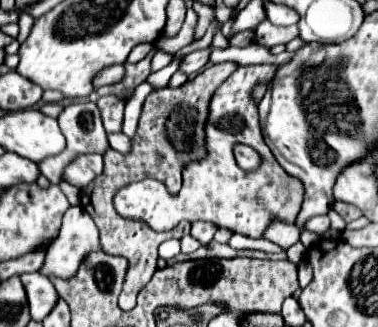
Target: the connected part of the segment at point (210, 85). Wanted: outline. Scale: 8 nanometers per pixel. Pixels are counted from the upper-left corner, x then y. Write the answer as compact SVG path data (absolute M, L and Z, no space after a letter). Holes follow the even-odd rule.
M222 62L202 70L200 74L194 76L194 80L188 80L180 88L160 88L154 90L152 94L146 96L142 114L138 120L138 130L132 138L132 148L128 154L120 154L114 148L108 148L104 154L104 172L96 176L86 188L82 188L82 208L84 208L84 198L88 200L88 190L90 190L90 206L88 214L92 216L94 224L100 230L100 244L102 250L114 256L122 256L128 260L128 272L124 278L124 286L120 292L120 308L122 310L132 310L136 306L136 296L138 292L148 284L156 270L156 260L158 260L158 246L164 240L170 238L182 238L190 234L190 223L180 223L170 232L154 232L148 225L133 220L124 220L114 212L112 198L114 194L136 180L144 178L156 178L166 184L166 188L171 194L177 194L182 186L182 168L206 154L206 136L204 136L204 124L208 118L208 102L214 90L232 74L238 64L234 62ZM172 120L172 128L166 124ZM174 126L186 126L186 130L174 130Z

